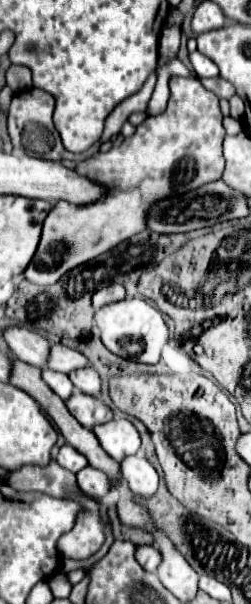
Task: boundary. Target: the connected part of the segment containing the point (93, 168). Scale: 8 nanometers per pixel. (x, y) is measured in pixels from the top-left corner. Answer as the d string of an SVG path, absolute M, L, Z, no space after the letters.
M172 77L170 79L170 101L168 109L156 117L146 117L142 125L136 127L136 133L128 139L124 139L118 147L112 147L108 153L98 153L92 159L86 159L78 163L76 171L80 175L90 177L92 181L104 183L110 187L110 191L94 205L68 205L66 201L56 203L56 207L50 211L50 215L44 221L40 249L36 251L32 263L26 267L24 277L36 285L54 285L64 273L74 269L76 265L82 265L112 247L116 247L120 241L140 233L146 229L146 209L154 205L154 201L178 193L186 193L190 189L198 189L210 181L216 181L222 177L224 171L224 157L222 157L222 141L226 133L222 127L222 113L218 105L218 97L202 87L200 79L184 79L184 77Z

